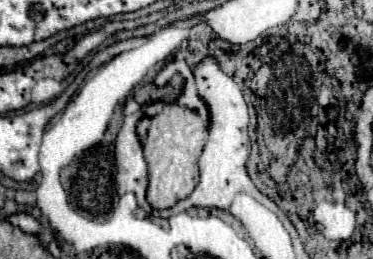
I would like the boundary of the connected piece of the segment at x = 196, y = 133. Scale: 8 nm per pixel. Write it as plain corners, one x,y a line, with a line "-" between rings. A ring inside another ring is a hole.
167,104
161,114
151,118
149,136
143,146
145,162
149,168
147,202
151,204
151,208
157,208
157,210
171,208
193,192
193,188
199,182
197,160
203,150
205,136
207,136
207,126
199,118
199,114
179,104

